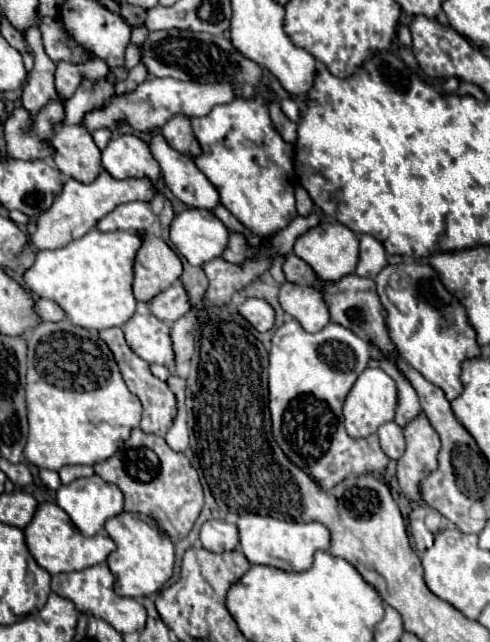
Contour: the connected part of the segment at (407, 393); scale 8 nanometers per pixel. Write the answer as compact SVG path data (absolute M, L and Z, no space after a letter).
M382 359L382 361L370 361L374 367L380 367L380 369L384 369L392 379L394 379L394 383L396 383L396 387L398 387L398 405L396 405L396 423L400 425L400 427L404 427L408 421L412 421L412 417L416 417L416 413L420 413L422 409L420 409L420 401L418 401L418 397L416 397L416 391L412 389L412 385L408 383L408 379L392 365L392 363L388 363L386 359Z

